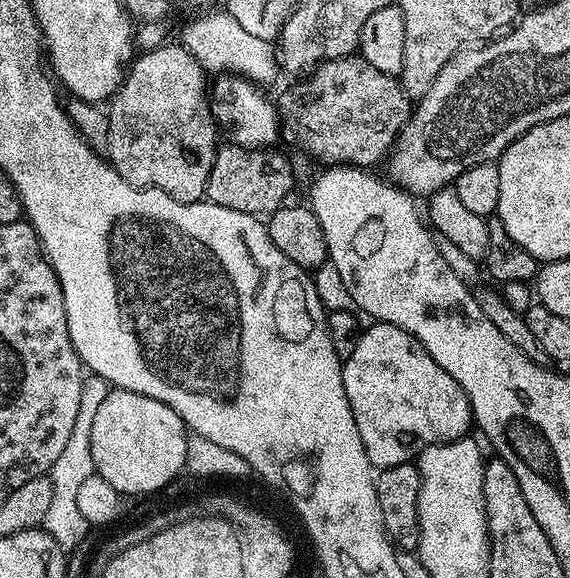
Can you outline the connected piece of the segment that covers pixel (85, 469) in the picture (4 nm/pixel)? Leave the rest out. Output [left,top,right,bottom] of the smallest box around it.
[41,374,109,554]

